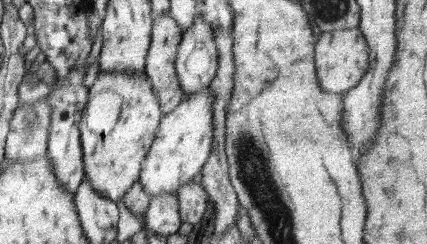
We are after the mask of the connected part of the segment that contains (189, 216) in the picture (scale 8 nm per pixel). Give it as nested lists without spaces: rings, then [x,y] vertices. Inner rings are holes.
[[[190,182],[177,189],[175,195],[179,201],[179,216],[181,223],[188,223],[193,226],[200,224],[206,212],[208,196],[202,184]]]

